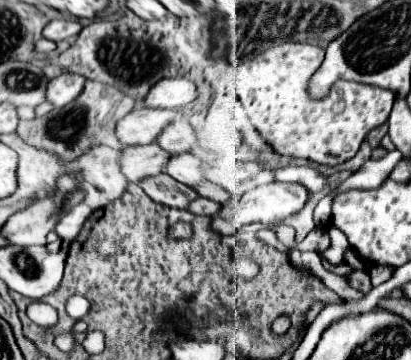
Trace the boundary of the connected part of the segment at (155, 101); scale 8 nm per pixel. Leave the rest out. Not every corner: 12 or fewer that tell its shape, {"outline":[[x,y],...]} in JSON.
{"outline":[[185,78],[153,84],[143,106],[179,108],[195,100],[197,90]]}

